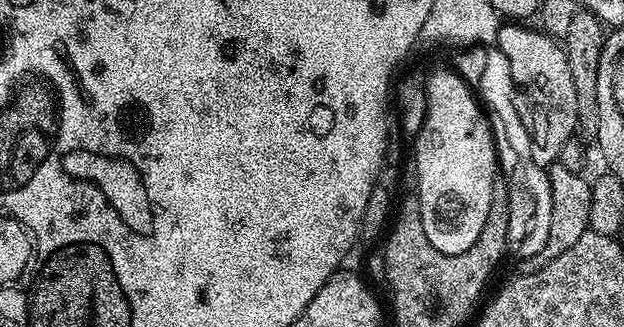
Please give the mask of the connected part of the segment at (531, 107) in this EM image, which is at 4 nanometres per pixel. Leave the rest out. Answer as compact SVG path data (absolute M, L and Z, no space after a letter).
M527 24L500 25L497 49L505 52L505 60L509 60L517 116L521 116L521 124L525 124L531 141L530 161L546 168L558 162L565 142L576 137L579 125L577 92L569 73L566 50L556 39L554 42L549 35L529 27Z

